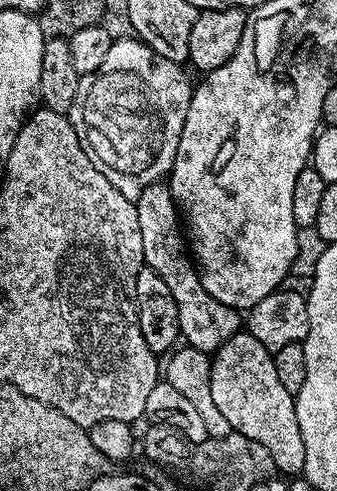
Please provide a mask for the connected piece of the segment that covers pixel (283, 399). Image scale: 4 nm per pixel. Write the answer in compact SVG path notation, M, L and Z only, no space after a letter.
M234 333L211 357L211 390L213 403L217 403L221 415L225 415L232 433L245 435L245 439L253 439L253 443L267 448L280 474L302 474L305 443L301 439L301 427L297 427L295 398L285 391L277 375L272 350L257 343L251 333Z

